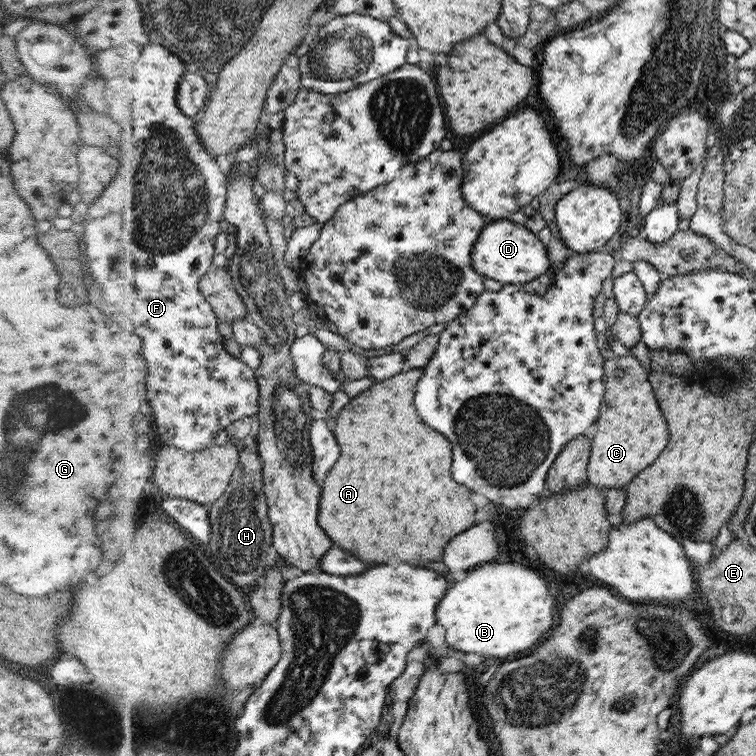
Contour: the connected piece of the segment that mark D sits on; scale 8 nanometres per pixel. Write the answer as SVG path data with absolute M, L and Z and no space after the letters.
M499 220L488 224L486 232L482 233L482 240L478 240L478 248L474 249L474 268L482 272L486 278L494 278L503 285L517 285L520 282L534 282L536 276L544 274L548 268L552 270L547 248L536 238L536 234L524 225Z

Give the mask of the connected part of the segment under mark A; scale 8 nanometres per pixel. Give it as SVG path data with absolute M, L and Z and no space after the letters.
M412 369L409 371L402 370L396 376L384 379L383 381L375 381L369 387L367 391L355 396L350 400L339 414L337 420L337 427L335 428L335 435L340 440L340 446L342 446L342 458L340 462L336 464L336 468L332 470L332 474L328 476L326 484L324 484L324 498L322 498L321 504L321 525L328 532L328 526L330 526L330 536L332 540L354 552L360 560L364 562L388 562L392 556L396 556L398 560L406 562L406 564L414 564L416 567L426 567L432 562L442 561L442 552L446 548L446 544L460 532L464 532L468 526L470 526L470 520L474 516L474 506L470 502L470 490L466 486L460 486L452 480L452 474L450 474L450 466L452 466L452 448L450 448L450 442L436 430L428 428L426 424L422 424L424 420L420 413L417 411L415 395L417 390L417 383L420 382L420 378L423 375L423 369Z

